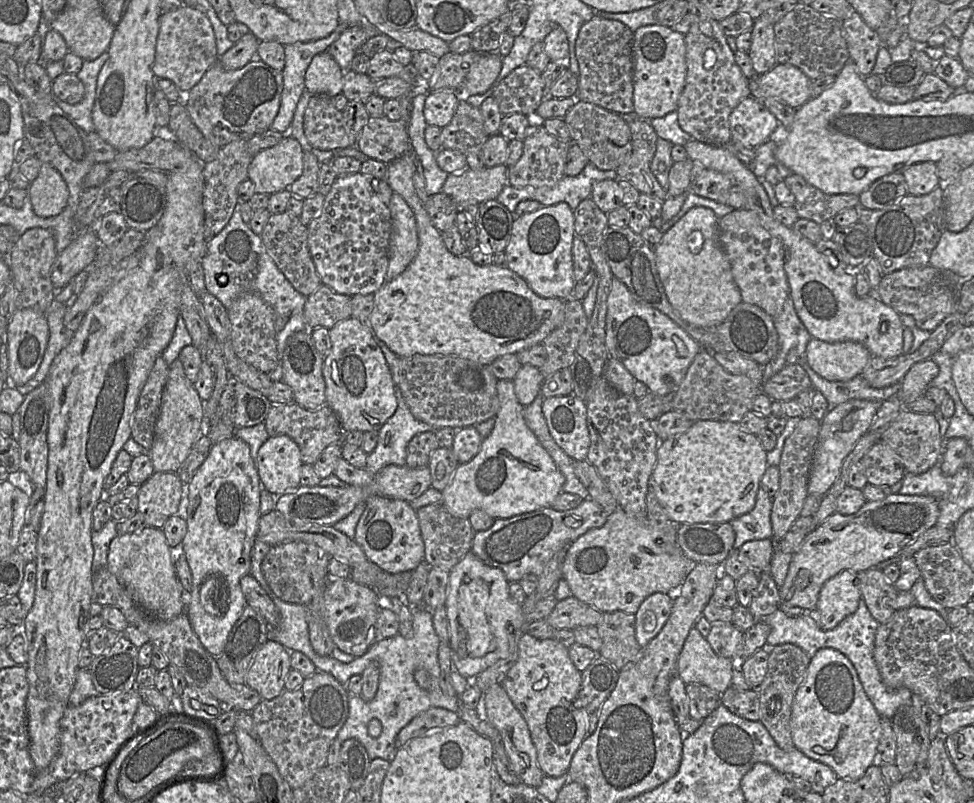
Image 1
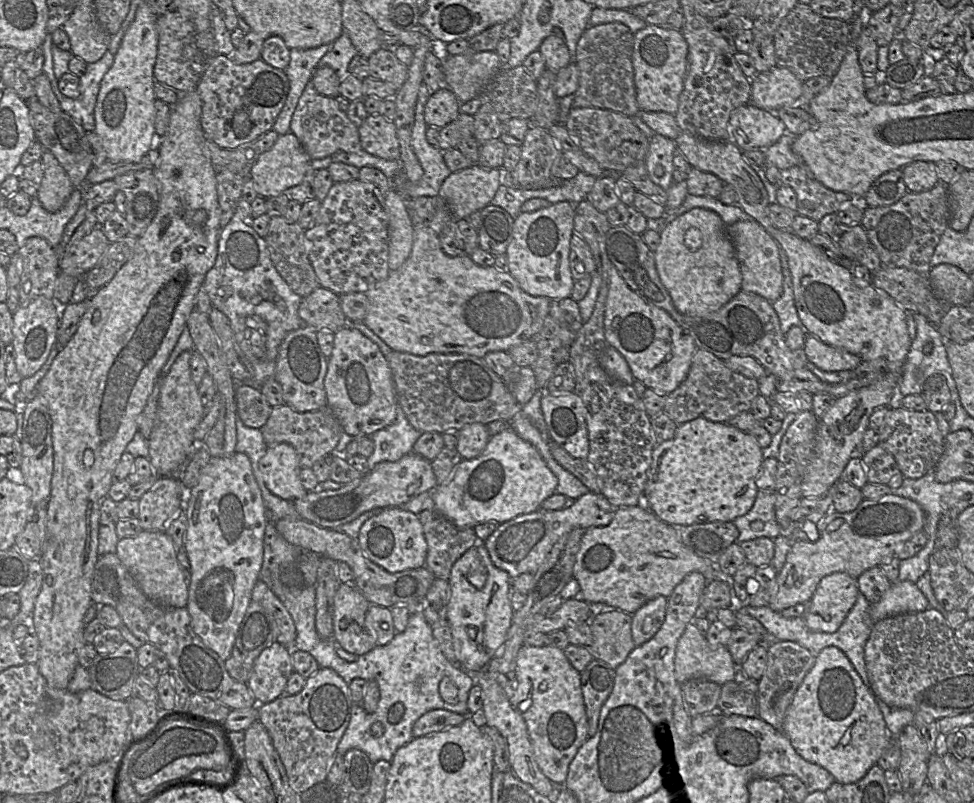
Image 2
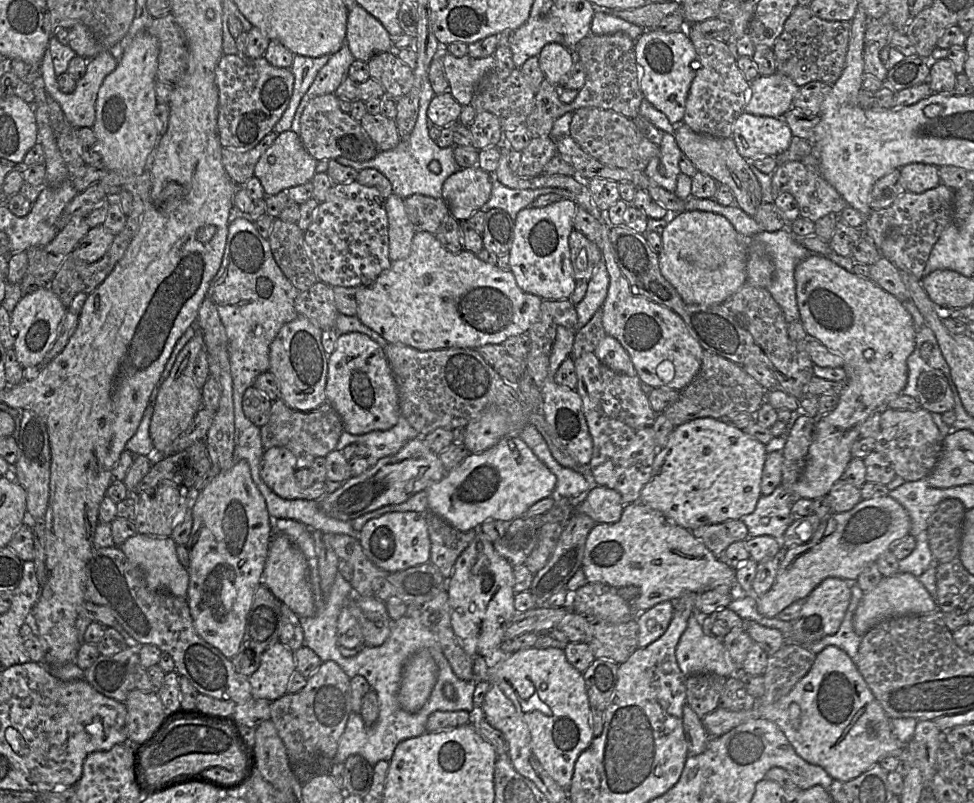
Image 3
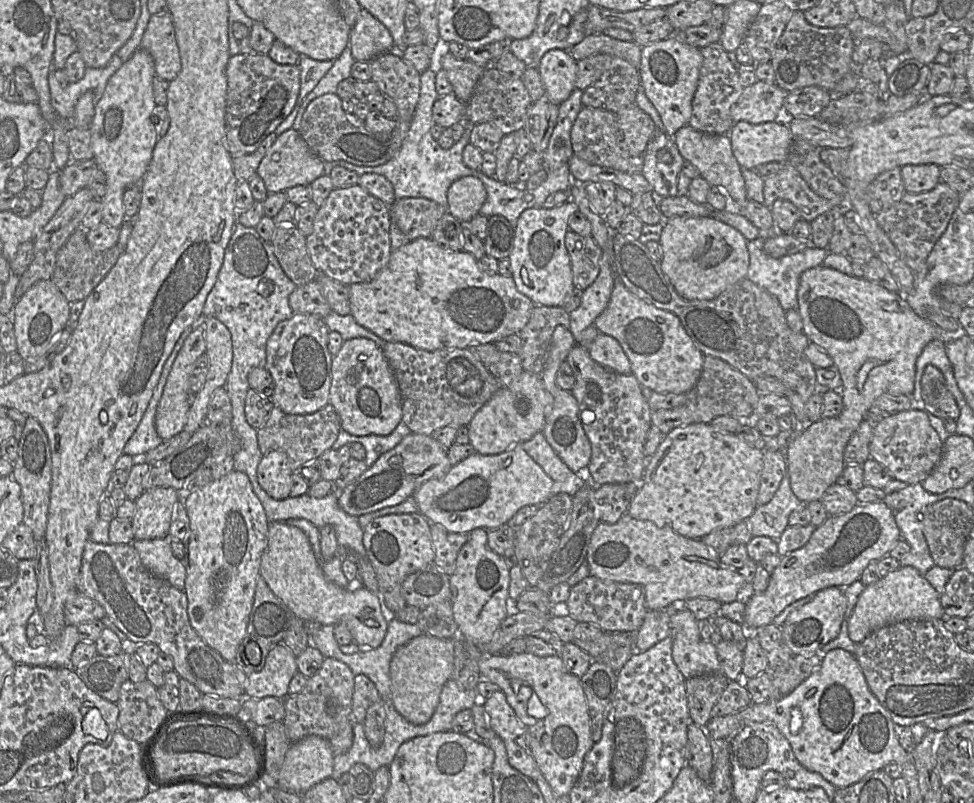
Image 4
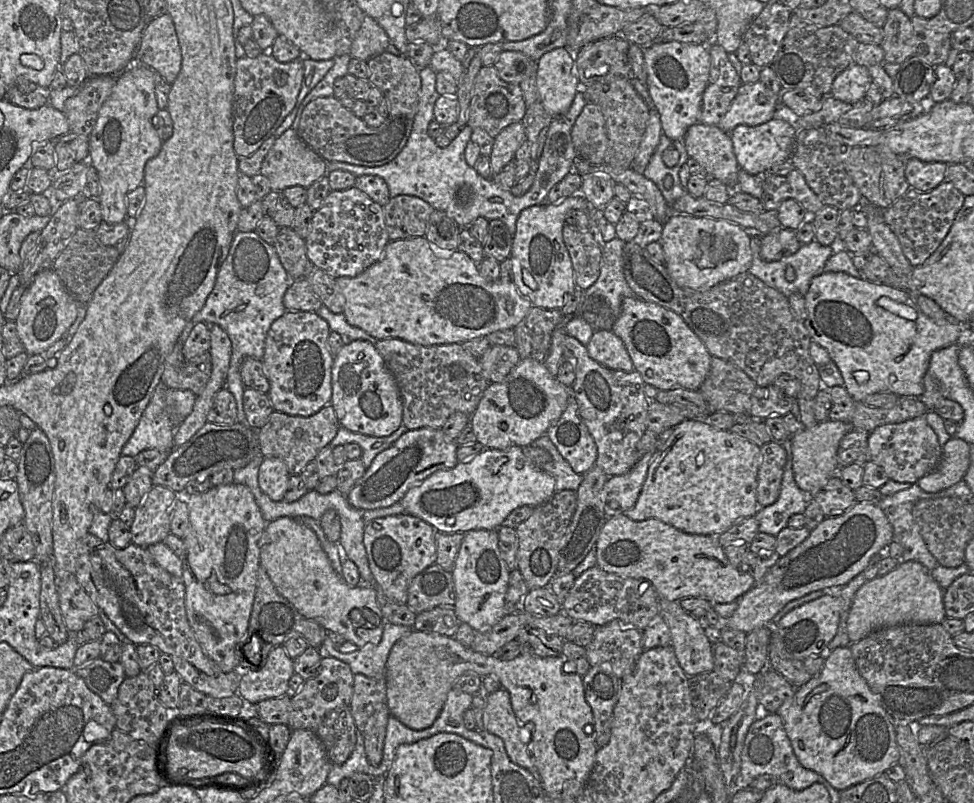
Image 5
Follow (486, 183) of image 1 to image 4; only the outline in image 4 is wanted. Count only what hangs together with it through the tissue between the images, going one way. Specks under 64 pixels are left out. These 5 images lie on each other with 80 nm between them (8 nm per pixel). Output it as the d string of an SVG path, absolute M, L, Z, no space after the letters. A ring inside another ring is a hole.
M464 176L455 180L448 189L448 212L461 223L468 223L487 199L483 182L475 176Z

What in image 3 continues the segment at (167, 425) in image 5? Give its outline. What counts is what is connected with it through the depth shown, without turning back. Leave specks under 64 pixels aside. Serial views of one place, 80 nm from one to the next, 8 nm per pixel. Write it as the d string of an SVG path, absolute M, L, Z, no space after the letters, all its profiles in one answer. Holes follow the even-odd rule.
M161 375L151 393L149 404L145 409L140 425L132 438L126 443L125 447L127 451L130 451L135 456L147 456L153 463L155 462L155 450L149 431L150 423L154 413L154 404L158 390L168 376L169 375Z

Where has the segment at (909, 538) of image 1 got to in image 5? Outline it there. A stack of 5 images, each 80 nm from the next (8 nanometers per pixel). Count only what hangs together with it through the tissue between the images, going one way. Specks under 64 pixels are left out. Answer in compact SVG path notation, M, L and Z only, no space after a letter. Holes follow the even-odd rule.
M856 502L841 515L826 517L801 544L785 556L780 557L778 562L768 570L761 582L756 583L737 600L737 609L728 619L724 619L723 625L746 634L763 626L771 626L774 616L789 602L814 591L835 591L846 585L866 569L870 559L875 554L883 553L887 549L893 541L893 535L893 527L885 513L874 503Z

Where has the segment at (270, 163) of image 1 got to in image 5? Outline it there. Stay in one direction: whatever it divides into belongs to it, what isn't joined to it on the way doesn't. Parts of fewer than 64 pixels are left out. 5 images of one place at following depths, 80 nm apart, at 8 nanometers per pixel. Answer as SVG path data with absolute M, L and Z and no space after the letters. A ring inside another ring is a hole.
M287 129L269 150L263 160L260 174L269 179L272 190L283 191L291 186L308 188L316 180L328 174L327 162L312 148L310 148L298 135L298 129Z

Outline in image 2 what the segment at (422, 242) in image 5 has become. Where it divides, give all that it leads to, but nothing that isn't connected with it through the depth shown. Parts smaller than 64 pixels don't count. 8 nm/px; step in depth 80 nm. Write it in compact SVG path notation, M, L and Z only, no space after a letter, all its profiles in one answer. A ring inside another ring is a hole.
M422 223L414 224L413 247L407 260L398 269L390 271L386 279L371 287L365 294L368 298L368 312L363 323L391 347L391 349L417 356L425 356L430 353L458 353L483 358L488 352L508 352L510 348L532 340L541 330L550 311L552 302L551 299L546 297L531 296L527 294L521 289L509 271L502 271L494 265L486 267L480 266L476 264L468 254L461 254L458 256L447 255L442 249L438 234Z

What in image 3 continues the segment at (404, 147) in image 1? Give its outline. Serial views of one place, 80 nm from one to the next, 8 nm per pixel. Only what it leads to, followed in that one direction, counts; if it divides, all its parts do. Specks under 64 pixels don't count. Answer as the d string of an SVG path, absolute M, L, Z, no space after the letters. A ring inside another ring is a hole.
M367 112L360 123L378 152L391 150L400 141L395 119L387 118L381 113L371 114Z

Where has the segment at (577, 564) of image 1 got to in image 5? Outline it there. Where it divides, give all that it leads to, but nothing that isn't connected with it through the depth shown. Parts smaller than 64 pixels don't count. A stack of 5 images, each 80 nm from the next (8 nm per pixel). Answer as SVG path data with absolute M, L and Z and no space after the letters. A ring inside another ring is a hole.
M619 514L610 518L607 518L596 541L595 550L597 558L597 566L606 572L614 573L621 577L633 578L633 579L645 579L651 583L659 598L664 598L669 601L680 601L684 598L699 598L706 599L712 605L731 603L739 600L746 592L748 592L756 584L754 577L749 574L740 571L734 567L727 559L723 547L717 542L717 536L706 536L689 534L676 529L675 527L663 523L662 521L654 518L650 518L643 521L634 521L625 514Z

